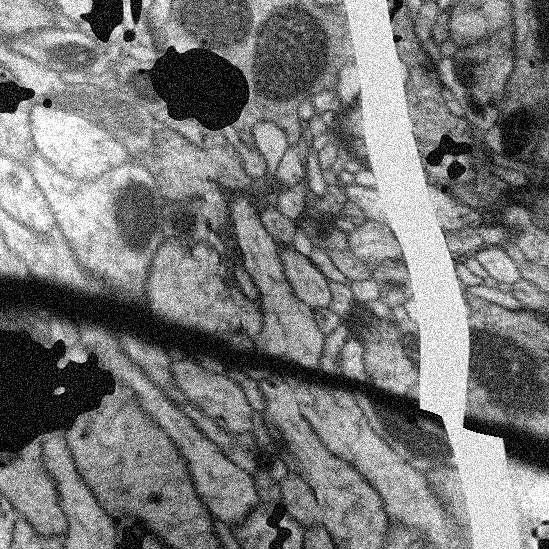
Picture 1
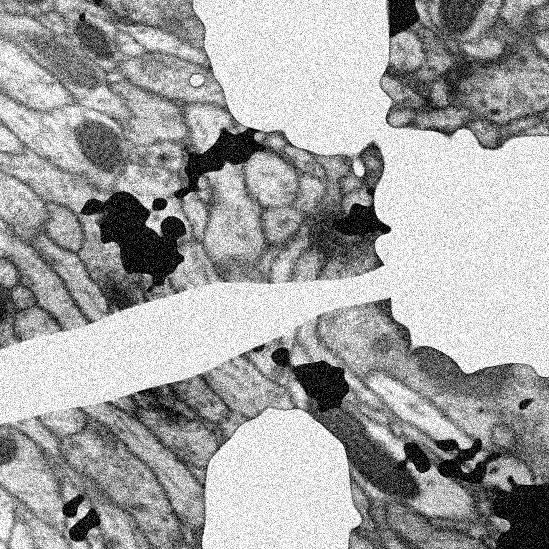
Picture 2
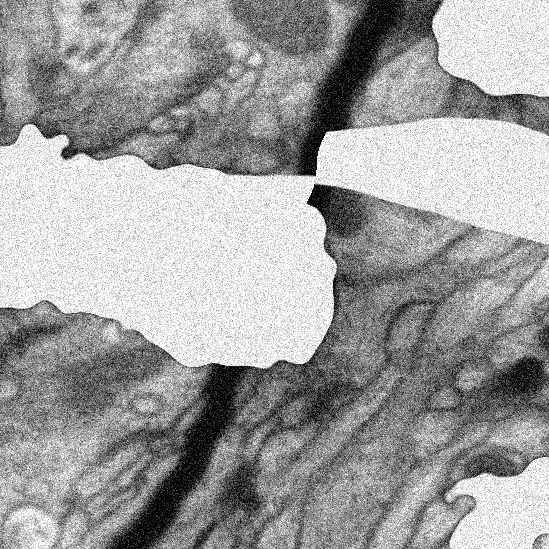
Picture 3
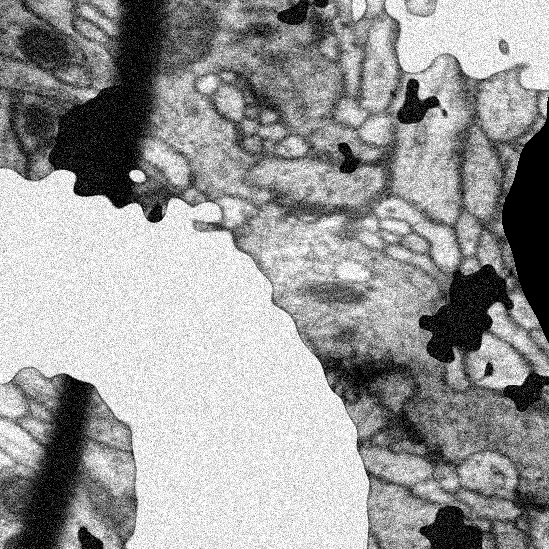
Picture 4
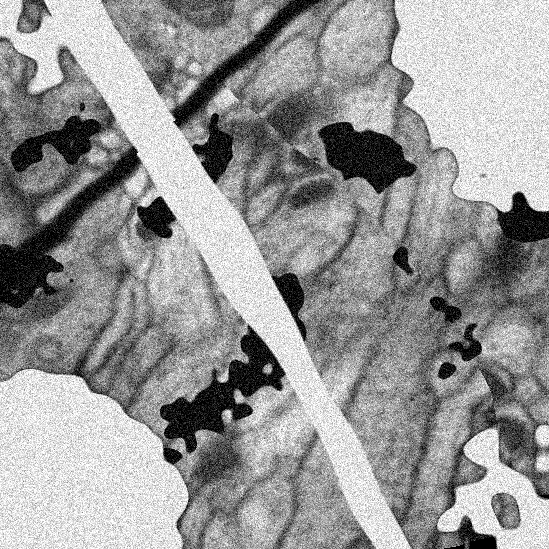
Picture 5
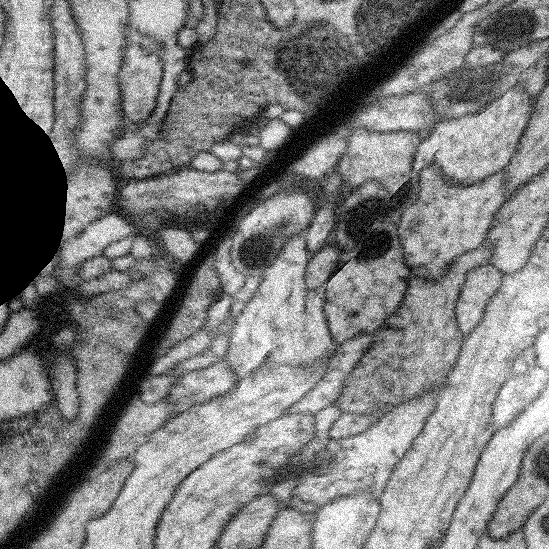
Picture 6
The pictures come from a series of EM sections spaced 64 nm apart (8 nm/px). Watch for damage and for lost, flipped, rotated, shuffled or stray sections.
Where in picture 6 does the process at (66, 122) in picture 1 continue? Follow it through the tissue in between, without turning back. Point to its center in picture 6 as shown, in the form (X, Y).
(487, 131)

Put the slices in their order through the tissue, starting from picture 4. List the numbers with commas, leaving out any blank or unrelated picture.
4, 6, 5, 3, 1, 2

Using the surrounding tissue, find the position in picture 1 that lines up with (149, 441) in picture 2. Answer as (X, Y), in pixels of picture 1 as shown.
(171, 408)

